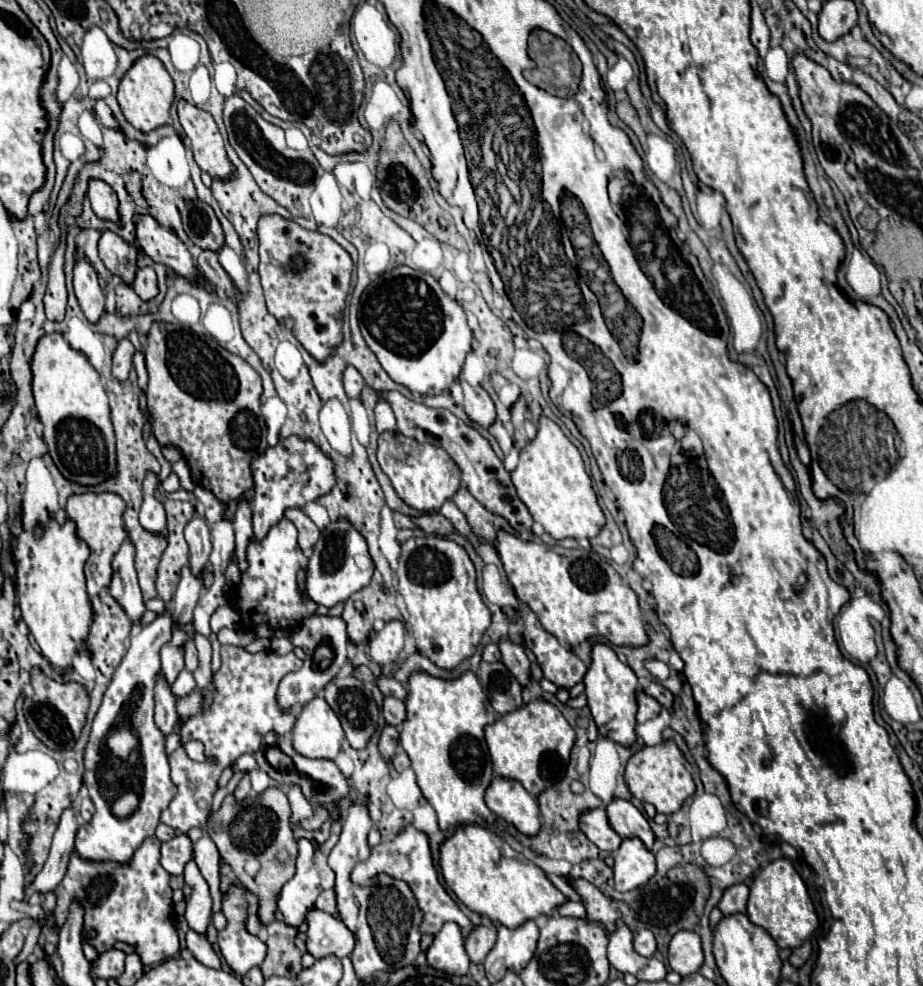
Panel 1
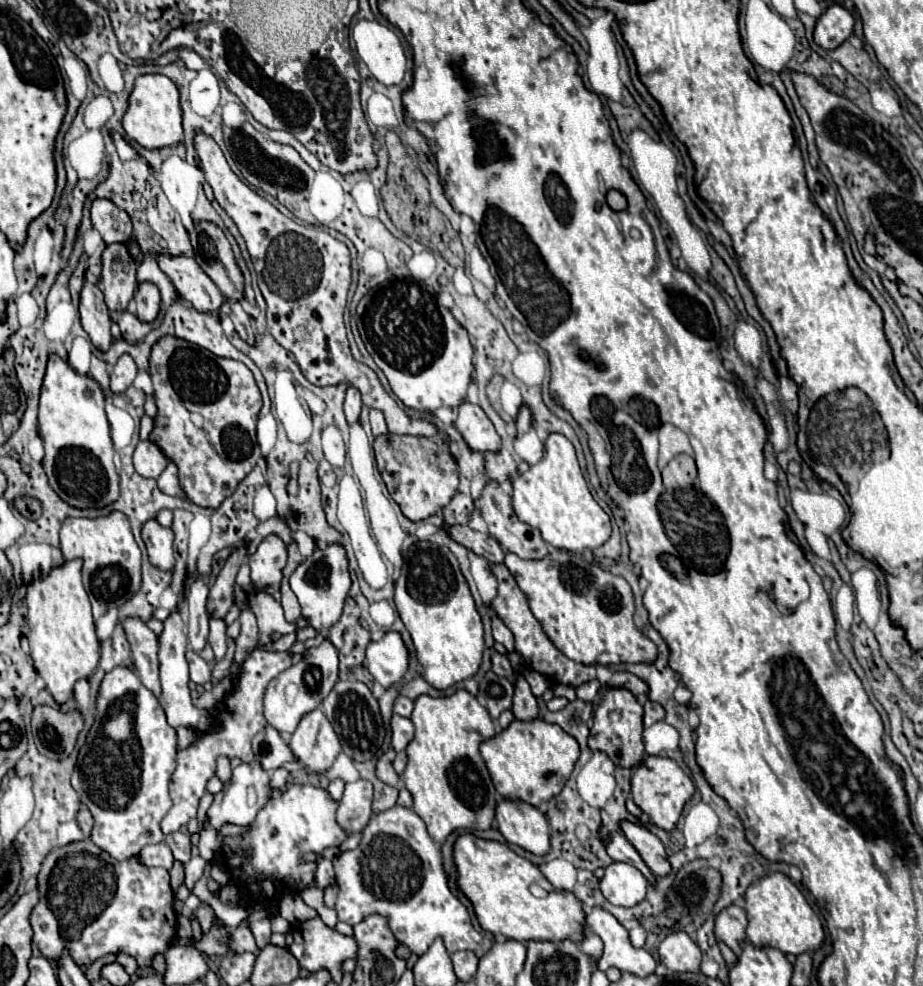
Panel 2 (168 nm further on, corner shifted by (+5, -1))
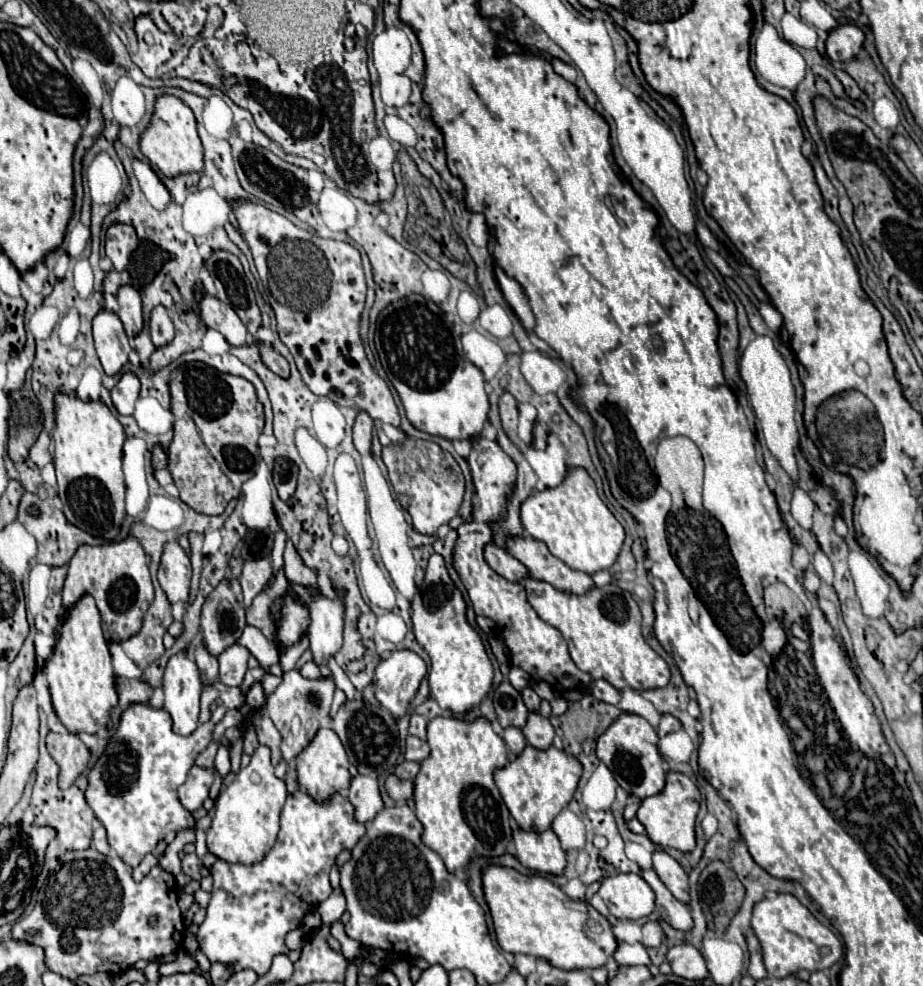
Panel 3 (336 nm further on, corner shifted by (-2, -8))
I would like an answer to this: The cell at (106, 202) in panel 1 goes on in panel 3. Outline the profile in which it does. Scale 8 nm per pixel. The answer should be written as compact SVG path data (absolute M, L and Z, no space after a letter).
M114 222L106 230L106 256L112 260L114 268L122 272L138 246L138 236L132 224Z

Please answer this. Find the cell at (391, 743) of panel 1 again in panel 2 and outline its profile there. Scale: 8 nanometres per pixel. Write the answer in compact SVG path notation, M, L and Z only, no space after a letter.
M389 749L387 753L383 753L381 757L379 757L379 761L377 761L377 777L385 783L385 785L397 785L397 781L399 781L399 775L395 773L395 769L393 769L393 759L395 759L395 751L393 749Z

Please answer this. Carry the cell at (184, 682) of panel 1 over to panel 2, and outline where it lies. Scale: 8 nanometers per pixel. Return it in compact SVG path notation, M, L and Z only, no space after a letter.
M175 611L169 615L169 619L163 623L163 633L159 637L159 681L161 681L161 695L159 695L159 703L165 711L167 723L171 727L193 727L199 729L203 733L207 733L213 727L213 719L207 711L201 711L193 705L191 701L191 691L189 691L189 667L187 667L187 659L185 659L185 651L189 647L187 637L185 637L185 623L181 619L181 613Z

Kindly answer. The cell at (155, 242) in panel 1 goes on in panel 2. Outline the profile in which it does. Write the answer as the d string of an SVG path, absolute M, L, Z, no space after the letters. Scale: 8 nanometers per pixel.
M159 255L157 261L159 261L159 267L171 277L181 299L191 303L191 307L201 313L219 315L221 305L225 303L225 297L221 295L217 285L203 273L203 269L197 265L195 259L185 255L181 257Z

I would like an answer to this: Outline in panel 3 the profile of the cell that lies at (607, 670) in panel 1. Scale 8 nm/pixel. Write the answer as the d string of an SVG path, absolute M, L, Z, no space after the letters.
M622 714L618 716L608 730L598 738L596 746L596 756L610 768L618 784L628 790L630 794L636 794L640 798L658 794L664 786L664 766L662 766L662 756L658 754L658 736L656 730L644 720L642 716L628 716Z

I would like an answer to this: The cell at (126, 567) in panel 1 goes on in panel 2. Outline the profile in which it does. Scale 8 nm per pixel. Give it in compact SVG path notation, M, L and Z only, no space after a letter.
M135 617L123 621L123 629L127 633L127 641L131 643L135 669L139 673L139 679L147 689L151 689L157 697L161 693L159 685L159 661L157 661L157 637L155 633Z

